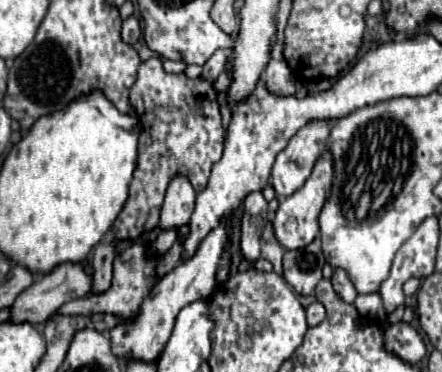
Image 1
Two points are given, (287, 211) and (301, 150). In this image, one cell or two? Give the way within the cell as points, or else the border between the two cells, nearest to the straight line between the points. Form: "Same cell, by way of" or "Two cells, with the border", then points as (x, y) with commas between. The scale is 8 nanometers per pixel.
Two cells, with the border (280, 200), (291, 196), (296, 190), (302, 188), (310, 177), (316, 162), (326, 151)

